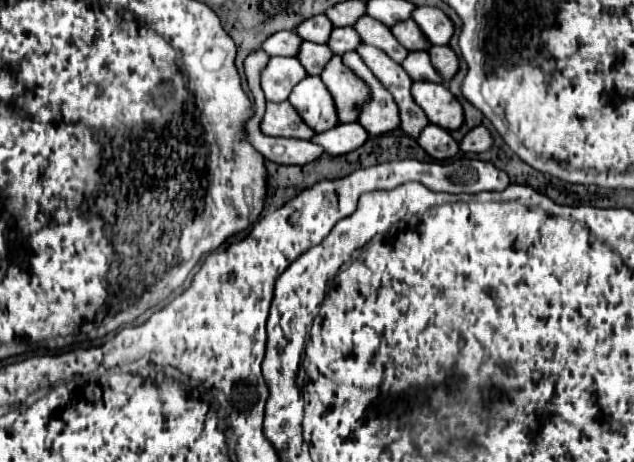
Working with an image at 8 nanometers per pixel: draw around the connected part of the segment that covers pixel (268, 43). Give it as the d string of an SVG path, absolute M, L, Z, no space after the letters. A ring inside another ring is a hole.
M277 31L261 43L261 49L267 55L283 55L283 57L295 57L301 45L301 37L297 37L293 31Z

